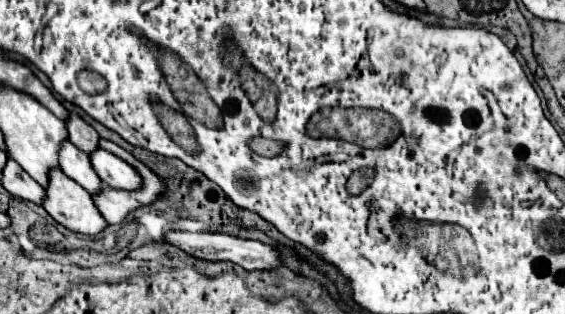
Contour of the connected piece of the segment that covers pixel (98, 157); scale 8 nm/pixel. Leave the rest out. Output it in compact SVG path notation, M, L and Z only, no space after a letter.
M98 149L90 155L90 161L94 165L94 171L102 177L102 181L112 189L124 189L124 191L138 191L142 189L142 177L140 173L130 167L120 157L114 157L112 153Z

